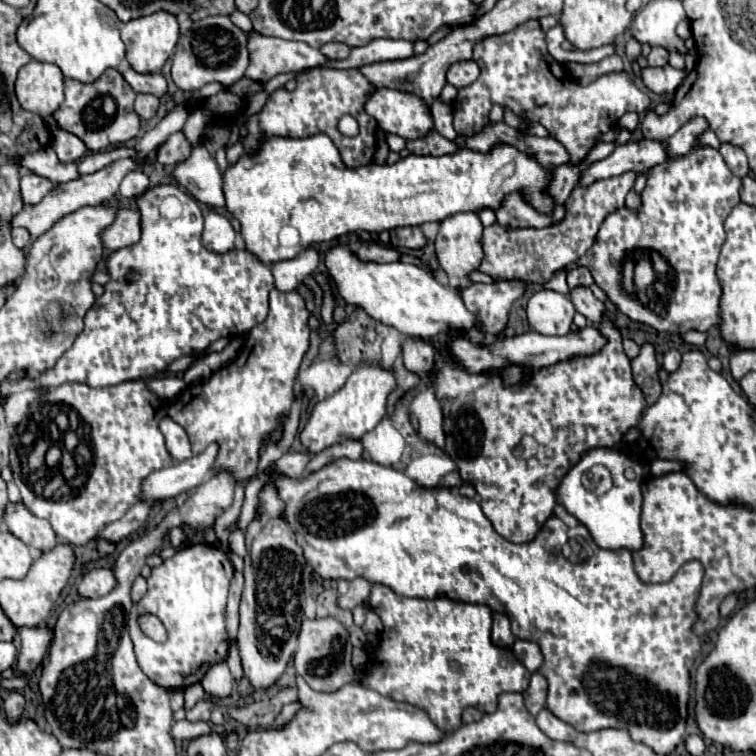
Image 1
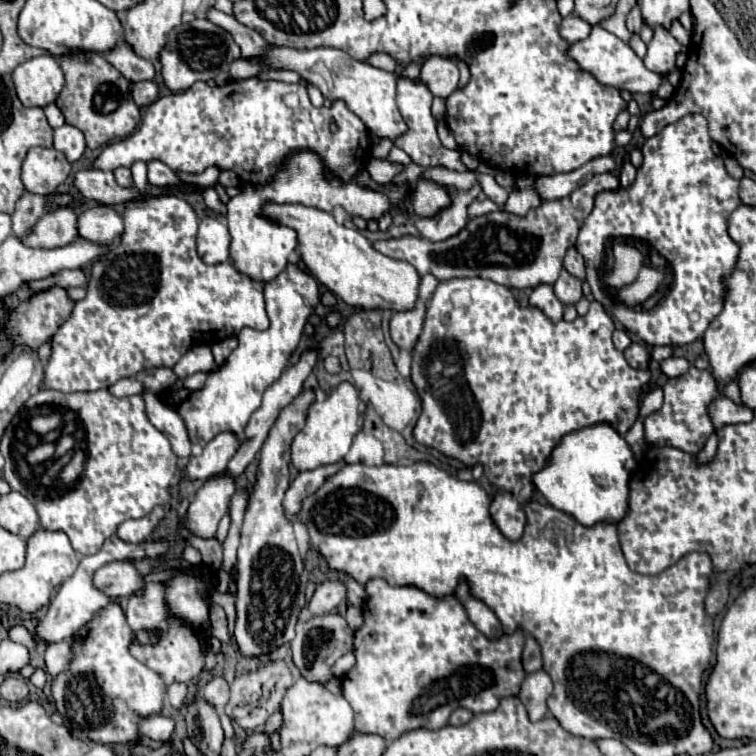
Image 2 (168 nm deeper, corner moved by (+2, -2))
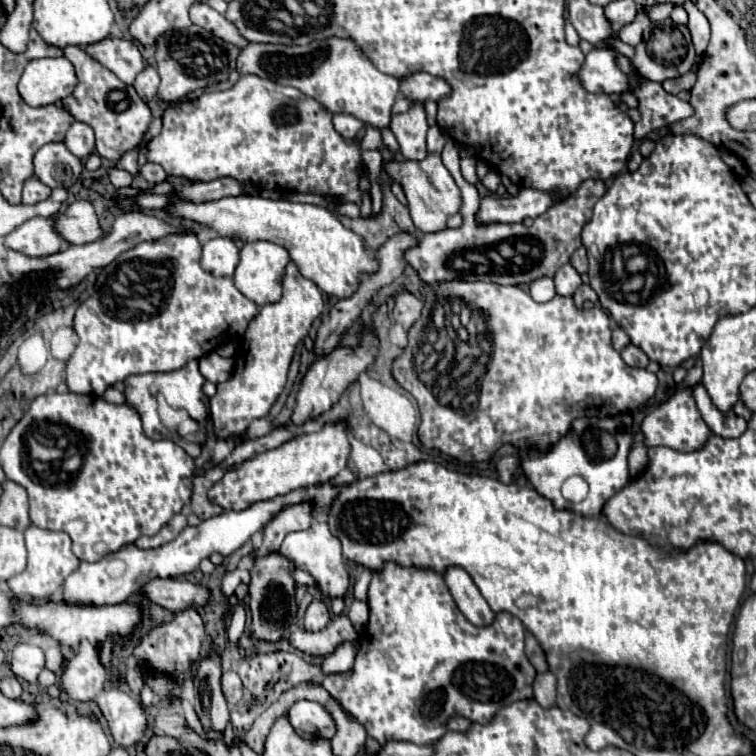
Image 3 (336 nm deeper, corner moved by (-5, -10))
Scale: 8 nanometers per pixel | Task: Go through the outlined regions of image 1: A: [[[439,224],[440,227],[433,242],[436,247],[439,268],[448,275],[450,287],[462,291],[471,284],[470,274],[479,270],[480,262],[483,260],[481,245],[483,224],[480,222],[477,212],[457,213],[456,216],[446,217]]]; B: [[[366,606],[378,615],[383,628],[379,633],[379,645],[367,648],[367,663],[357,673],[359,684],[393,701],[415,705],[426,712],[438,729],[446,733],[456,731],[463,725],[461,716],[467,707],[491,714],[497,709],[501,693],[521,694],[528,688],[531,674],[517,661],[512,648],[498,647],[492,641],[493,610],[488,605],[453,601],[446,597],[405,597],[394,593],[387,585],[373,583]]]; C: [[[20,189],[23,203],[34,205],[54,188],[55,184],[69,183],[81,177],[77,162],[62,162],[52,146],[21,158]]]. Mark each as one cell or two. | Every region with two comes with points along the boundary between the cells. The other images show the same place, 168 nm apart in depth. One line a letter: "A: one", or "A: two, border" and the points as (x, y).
A: one
B: one
C: two, border (24, 171), (29, 170), (41, 176), (46, 176), (54, 184)

